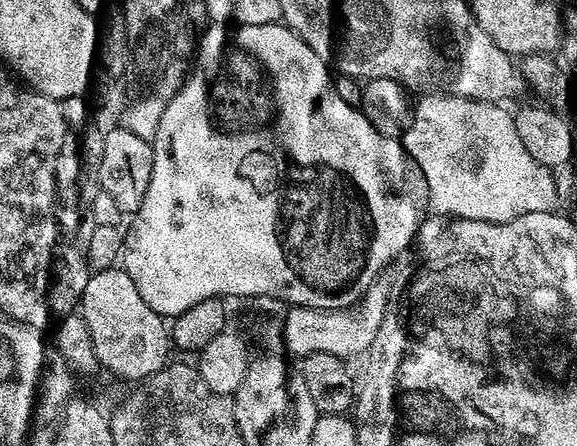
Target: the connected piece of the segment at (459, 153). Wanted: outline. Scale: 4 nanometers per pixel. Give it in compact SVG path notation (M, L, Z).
M424 94L415 101L410 128L402 137L402 143L418 170L422 170L422 178L426 178L427 211L431 215L478 222L510 222L522 218L522 214L557 211L553 169L530 158L518 138L513 113L504 108L507 107L500 102L443 94Z

